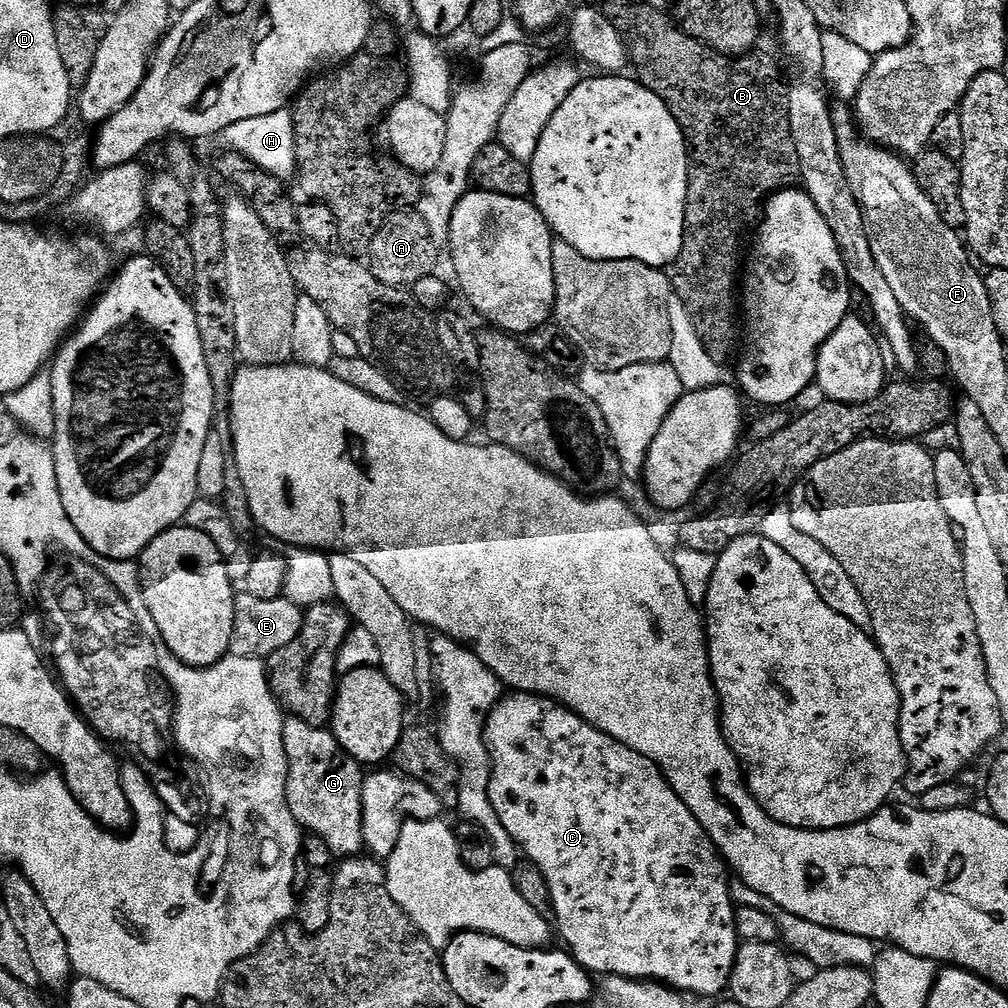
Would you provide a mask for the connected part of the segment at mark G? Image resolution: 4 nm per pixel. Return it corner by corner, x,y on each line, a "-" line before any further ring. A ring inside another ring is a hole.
289,715
282,726
282,741
288,759
286,798
292,817
305,833
318,836
330,846
333,857
351,858
365,851
362,832
362,790
365,773
361,764
336,741
327,727
310,726

